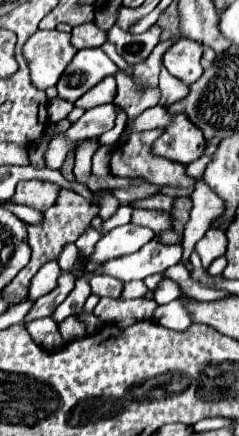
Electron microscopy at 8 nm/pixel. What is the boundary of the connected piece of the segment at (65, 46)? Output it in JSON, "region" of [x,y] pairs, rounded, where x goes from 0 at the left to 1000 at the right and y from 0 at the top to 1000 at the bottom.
{"region":[[[155,71],[96,108],[96,126],[121,140],[130,186],[155,204],[238,195],[255,167],[297,144],[322,112],[297,103],[297,80],[222,71]]]}

